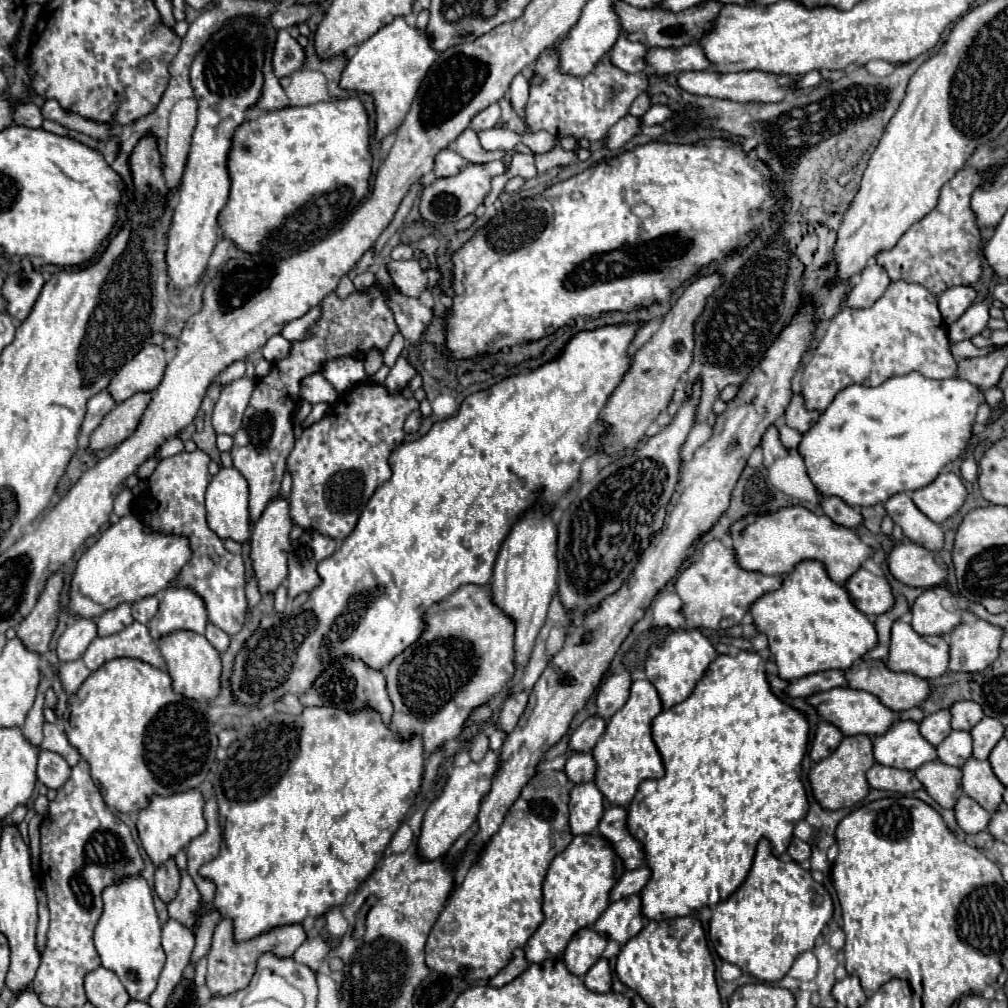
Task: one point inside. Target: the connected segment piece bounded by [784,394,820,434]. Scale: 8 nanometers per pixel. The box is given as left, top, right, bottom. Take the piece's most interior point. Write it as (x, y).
(796, 416)

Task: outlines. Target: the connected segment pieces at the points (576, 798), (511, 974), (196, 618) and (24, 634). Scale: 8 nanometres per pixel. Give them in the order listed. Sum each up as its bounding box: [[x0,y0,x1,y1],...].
[[570,782,604,836],[488,948,528,988],[148,588,206,640],[18,572,62,654]]

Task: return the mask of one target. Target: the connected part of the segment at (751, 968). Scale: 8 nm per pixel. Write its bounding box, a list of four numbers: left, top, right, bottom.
[710,840,832,982]

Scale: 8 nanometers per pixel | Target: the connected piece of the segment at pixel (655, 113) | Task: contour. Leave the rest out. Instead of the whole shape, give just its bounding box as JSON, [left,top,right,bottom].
[640,106,674,126]

